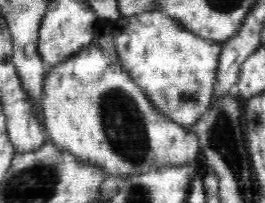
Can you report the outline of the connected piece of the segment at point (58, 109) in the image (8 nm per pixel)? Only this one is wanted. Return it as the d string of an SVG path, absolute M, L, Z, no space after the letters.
M103 32L105 45L91 43L86 45L85 49L77 50L77 53L63 58L57 65L45 68L41 111L44 113L43 122L50 141L62 150L76 154L83 162L103 166L109 176L129 177L147 173L149 170L183 165L196 159L197 153L200 152L197 134L161 114L151 104L133 77L122 68L117 48L109 41L106 33Z

